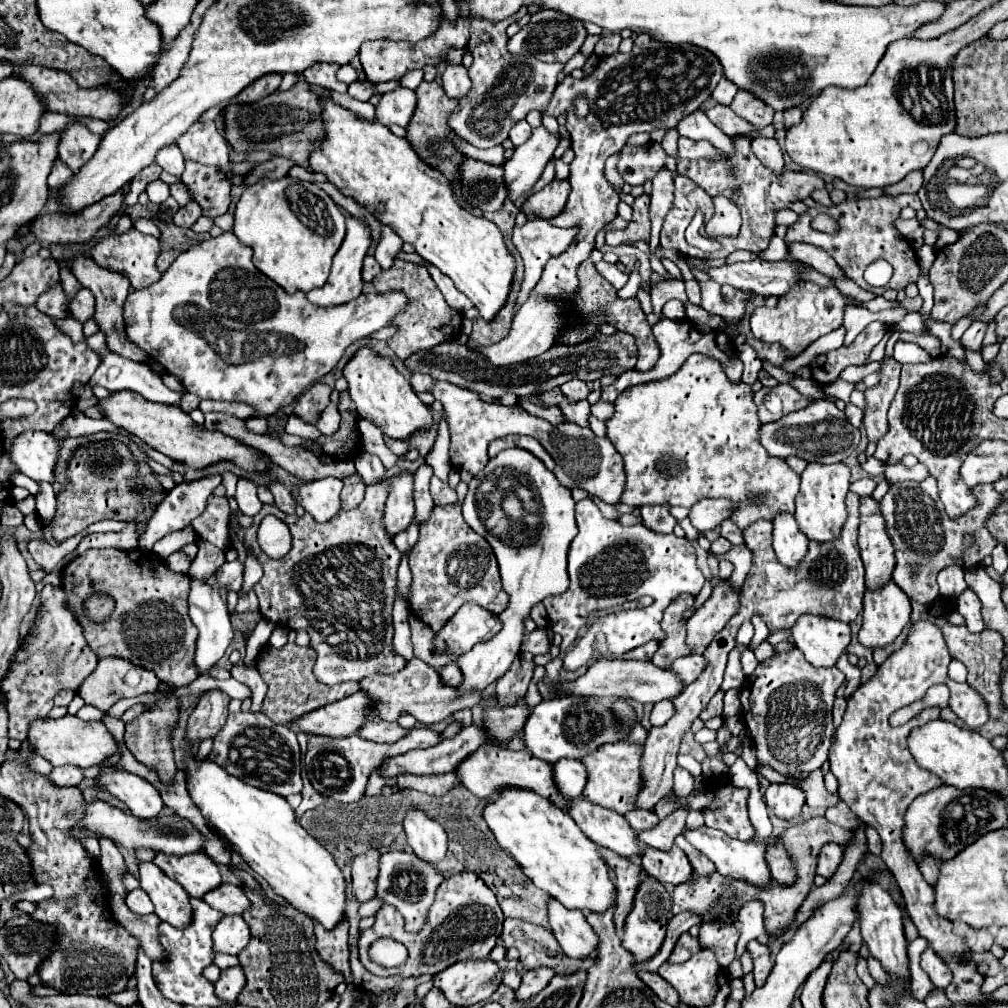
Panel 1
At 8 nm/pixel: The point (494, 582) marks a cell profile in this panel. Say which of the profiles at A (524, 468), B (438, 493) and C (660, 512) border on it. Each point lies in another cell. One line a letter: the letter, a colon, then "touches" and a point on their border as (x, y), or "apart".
A: touches (492, 552)
B: touches (451, 504)
C: apart

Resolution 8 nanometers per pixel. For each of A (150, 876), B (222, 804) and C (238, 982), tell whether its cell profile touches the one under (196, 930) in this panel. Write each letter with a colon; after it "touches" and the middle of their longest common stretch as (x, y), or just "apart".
A: touches (190, 921)
B: apart
C: touches (219, 996)

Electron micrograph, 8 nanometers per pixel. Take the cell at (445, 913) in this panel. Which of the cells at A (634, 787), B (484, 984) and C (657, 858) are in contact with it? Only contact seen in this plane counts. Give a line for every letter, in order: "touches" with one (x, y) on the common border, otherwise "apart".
A: apart
B: touches (459, 960)
C: apart

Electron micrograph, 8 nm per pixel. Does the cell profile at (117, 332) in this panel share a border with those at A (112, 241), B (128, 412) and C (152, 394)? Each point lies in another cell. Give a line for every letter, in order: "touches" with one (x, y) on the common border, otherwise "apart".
A: touches (111, 270)
B: apart
C: touches (116, 353)

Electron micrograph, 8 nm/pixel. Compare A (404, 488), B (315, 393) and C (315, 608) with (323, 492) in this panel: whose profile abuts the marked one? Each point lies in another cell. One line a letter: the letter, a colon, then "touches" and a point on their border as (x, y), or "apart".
A: apart
B: apart
C: touches (317, 520)

